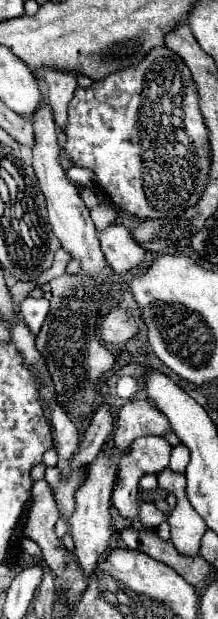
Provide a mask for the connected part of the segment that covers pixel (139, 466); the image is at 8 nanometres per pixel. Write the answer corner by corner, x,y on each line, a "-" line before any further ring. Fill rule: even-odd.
142,435
136,441
132,441
130,447
120,455
120,467
118,467
116,485
114,485
114,491
112,491
112,503
120,511
120,515
130,521
128,525
134,527
134,529
144,529
136,521
136,513
138,513
138,495
136,495
138,493
138,481
140,481
142,475
158,475
162,469
166,469
168,461
170,461
170,451
172,451
172,445
164,437

